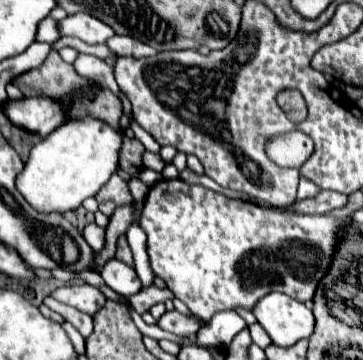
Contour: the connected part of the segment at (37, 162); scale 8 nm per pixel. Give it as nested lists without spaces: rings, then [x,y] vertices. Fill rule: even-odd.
[[[97,118],[69,120],[33,146],[23,172],[17,176],[17,190],[35,210],[61,214],[75,210],[117,172],[121,142],[123,134],[107,122]]]

